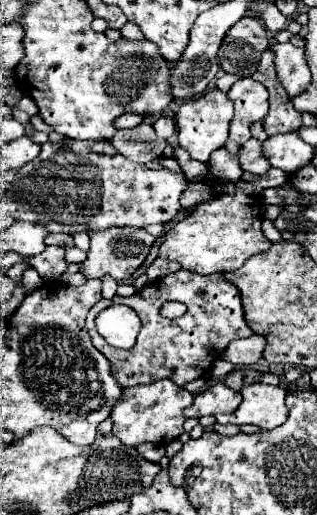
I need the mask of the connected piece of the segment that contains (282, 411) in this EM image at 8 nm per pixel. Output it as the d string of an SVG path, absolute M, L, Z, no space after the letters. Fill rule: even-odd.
M261 382L245 384L241 388L241 396L243 402L233 414L215 416L219 424L255 424L261 430L273 430L289 416L289 408L285 406L287 390L281 386L269 386Z

